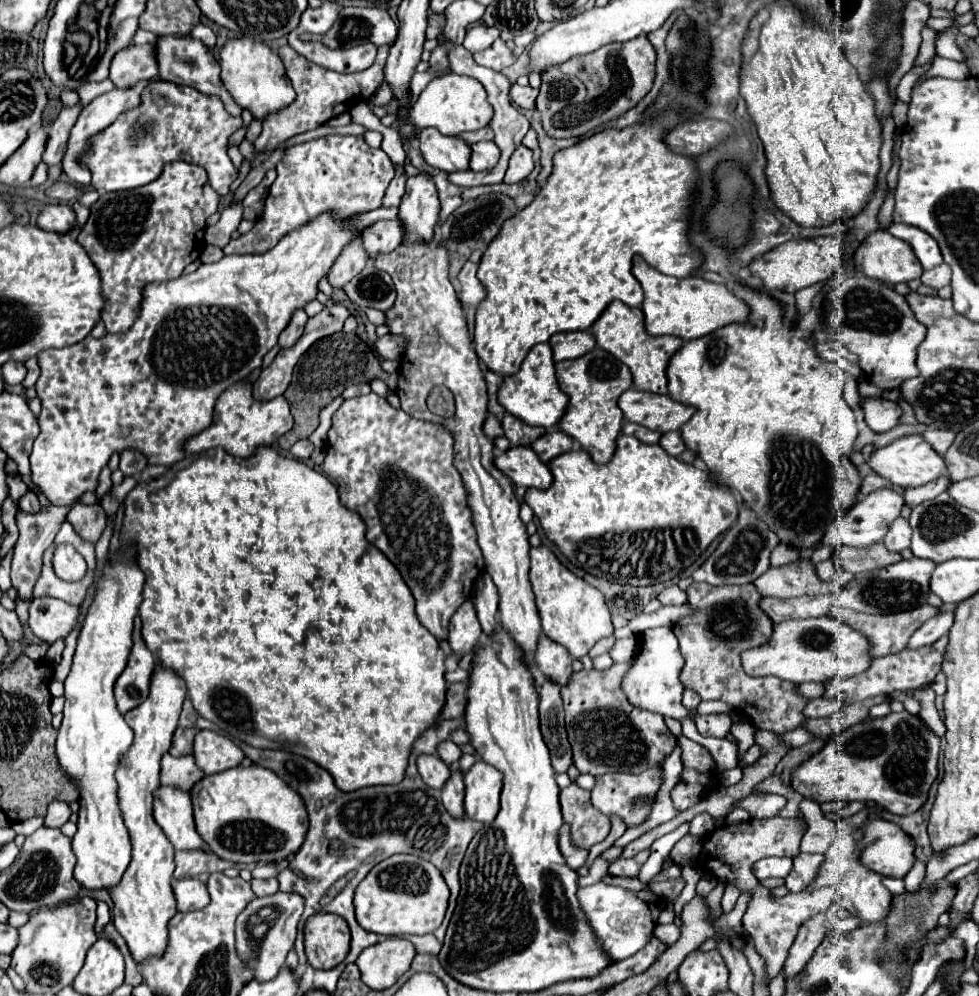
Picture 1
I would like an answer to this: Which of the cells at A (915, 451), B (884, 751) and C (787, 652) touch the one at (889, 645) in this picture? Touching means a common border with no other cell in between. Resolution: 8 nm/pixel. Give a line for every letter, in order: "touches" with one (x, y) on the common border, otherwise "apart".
A: apart
B: apart
C: touches (860, 634)

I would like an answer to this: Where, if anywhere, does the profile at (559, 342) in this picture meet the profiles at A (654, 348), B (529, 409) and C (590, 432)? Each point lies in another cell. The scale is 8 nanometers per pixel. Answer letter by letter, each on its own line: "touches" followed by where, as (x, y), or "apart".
A: touches (594, 336)
B: touches (552, 351)
C: touches (576, 358)

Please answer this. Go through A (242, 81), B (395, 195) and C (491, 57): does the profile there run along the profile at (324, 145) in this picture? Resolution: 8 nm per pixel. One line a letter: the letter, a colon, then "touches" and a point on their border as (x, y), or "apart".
A: apart
B: touches (388, 185)
C: apart

